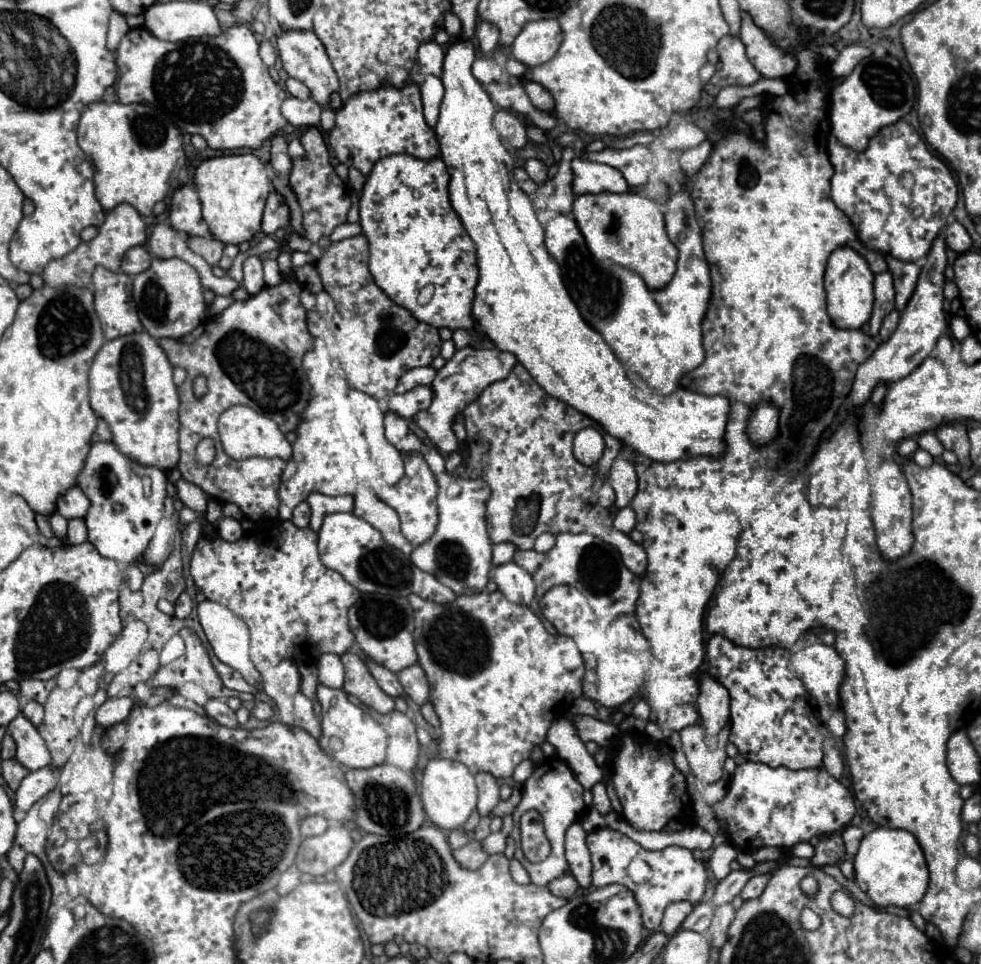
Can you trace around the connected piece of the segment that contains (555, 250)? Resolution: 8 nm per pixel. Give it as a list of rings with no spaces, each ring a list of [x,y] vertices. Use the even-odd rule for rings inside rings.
[[[687,194],[669,198],[665,228],[679,250],[677,270],[665,288],[651,290],[639,274],[619,264],[609,264],[609,270],[601,270],[599,262],[589,254],[573,216],[557,214],[545,226],[545,246],[557,260],[565,288],[579,306],[581,316],[601,332],[621,364],[641,374],[659,394],[671,394],[679,386],[681,376],[703,362],[701,320],[711,298],[711,278],[703,254],[701,228],[697,226],[695,206]]]

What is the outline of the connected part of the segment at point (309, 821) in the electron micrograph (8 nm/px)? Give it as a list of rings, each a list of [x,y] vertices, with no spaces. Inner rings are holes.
[[[307,816],[301,820],[301,836],[315,836],[315,834],[323,834],[327,830],[329,822],[323,816]]]

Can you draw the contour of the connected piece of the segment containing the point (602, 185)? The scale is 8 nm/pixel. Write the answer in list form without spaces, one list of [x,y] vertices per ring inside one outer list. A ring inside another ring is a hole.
[[[581,156],[573,158],[573,190],[575,194],[583,192],[629,192],[629,184],[623,174],[607,164],[597,164],[591,160],[583,160]]]

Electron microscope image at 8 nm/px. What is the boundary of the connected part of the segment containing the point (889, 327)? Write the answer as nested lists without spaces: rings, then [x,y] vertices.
[[[893,310],[893,312],[889,312],[889,314],[885,316],[883,326],[881,326],[881,332],[879,332],[881,340],[887,340],[887,338],[891,336],[891,332],[893,332],[895,326],[897,326],[897,322],[899,322],[899,310]]]

